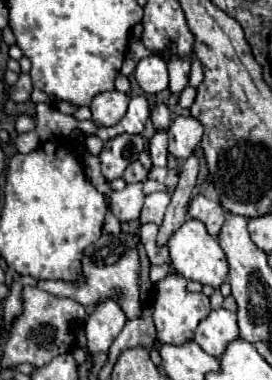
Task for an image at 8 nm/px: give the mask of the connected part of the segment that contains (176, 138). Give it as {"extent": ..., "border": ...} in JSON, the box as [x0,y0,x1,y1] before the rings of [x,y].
{"extent":[168,117,202,161],"border":[[[176,117],[168,127],[168,153],[184,161],[200,145],[202,125],[194,117]]]}

